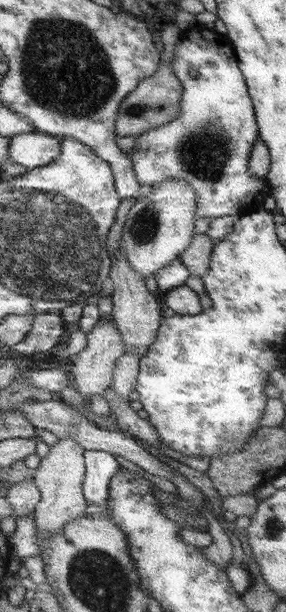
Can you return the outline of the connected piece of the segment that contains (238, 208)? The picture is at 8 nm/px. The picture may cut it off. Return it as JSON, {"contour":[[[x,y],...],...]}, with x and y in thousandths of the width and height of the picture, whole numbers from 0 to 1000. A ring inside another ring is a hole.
{"contour":[[[682,41],[640,52],[636,64],[608,78],[594,106],[640,139],[629,160],[633,183],[594,201],[476,222],[469,252],[441,252],[465,270],[476,296],[524,307],[566,296],[601,296],[601,291],[643,296],[685,320],[685,355],[699,356],[727,355],[741,359],[783,351],[839,355],[888,348],[895,342],[916,342],[923,322],[944,319],[937,299],[916,292],[881,291],[864,275],[874,242],[906,212],[864,137],[850,131],[832,95],[811,83],[801,67],[741,46]],[[664,113],[685,116],[682,126],[657,121]]]}

